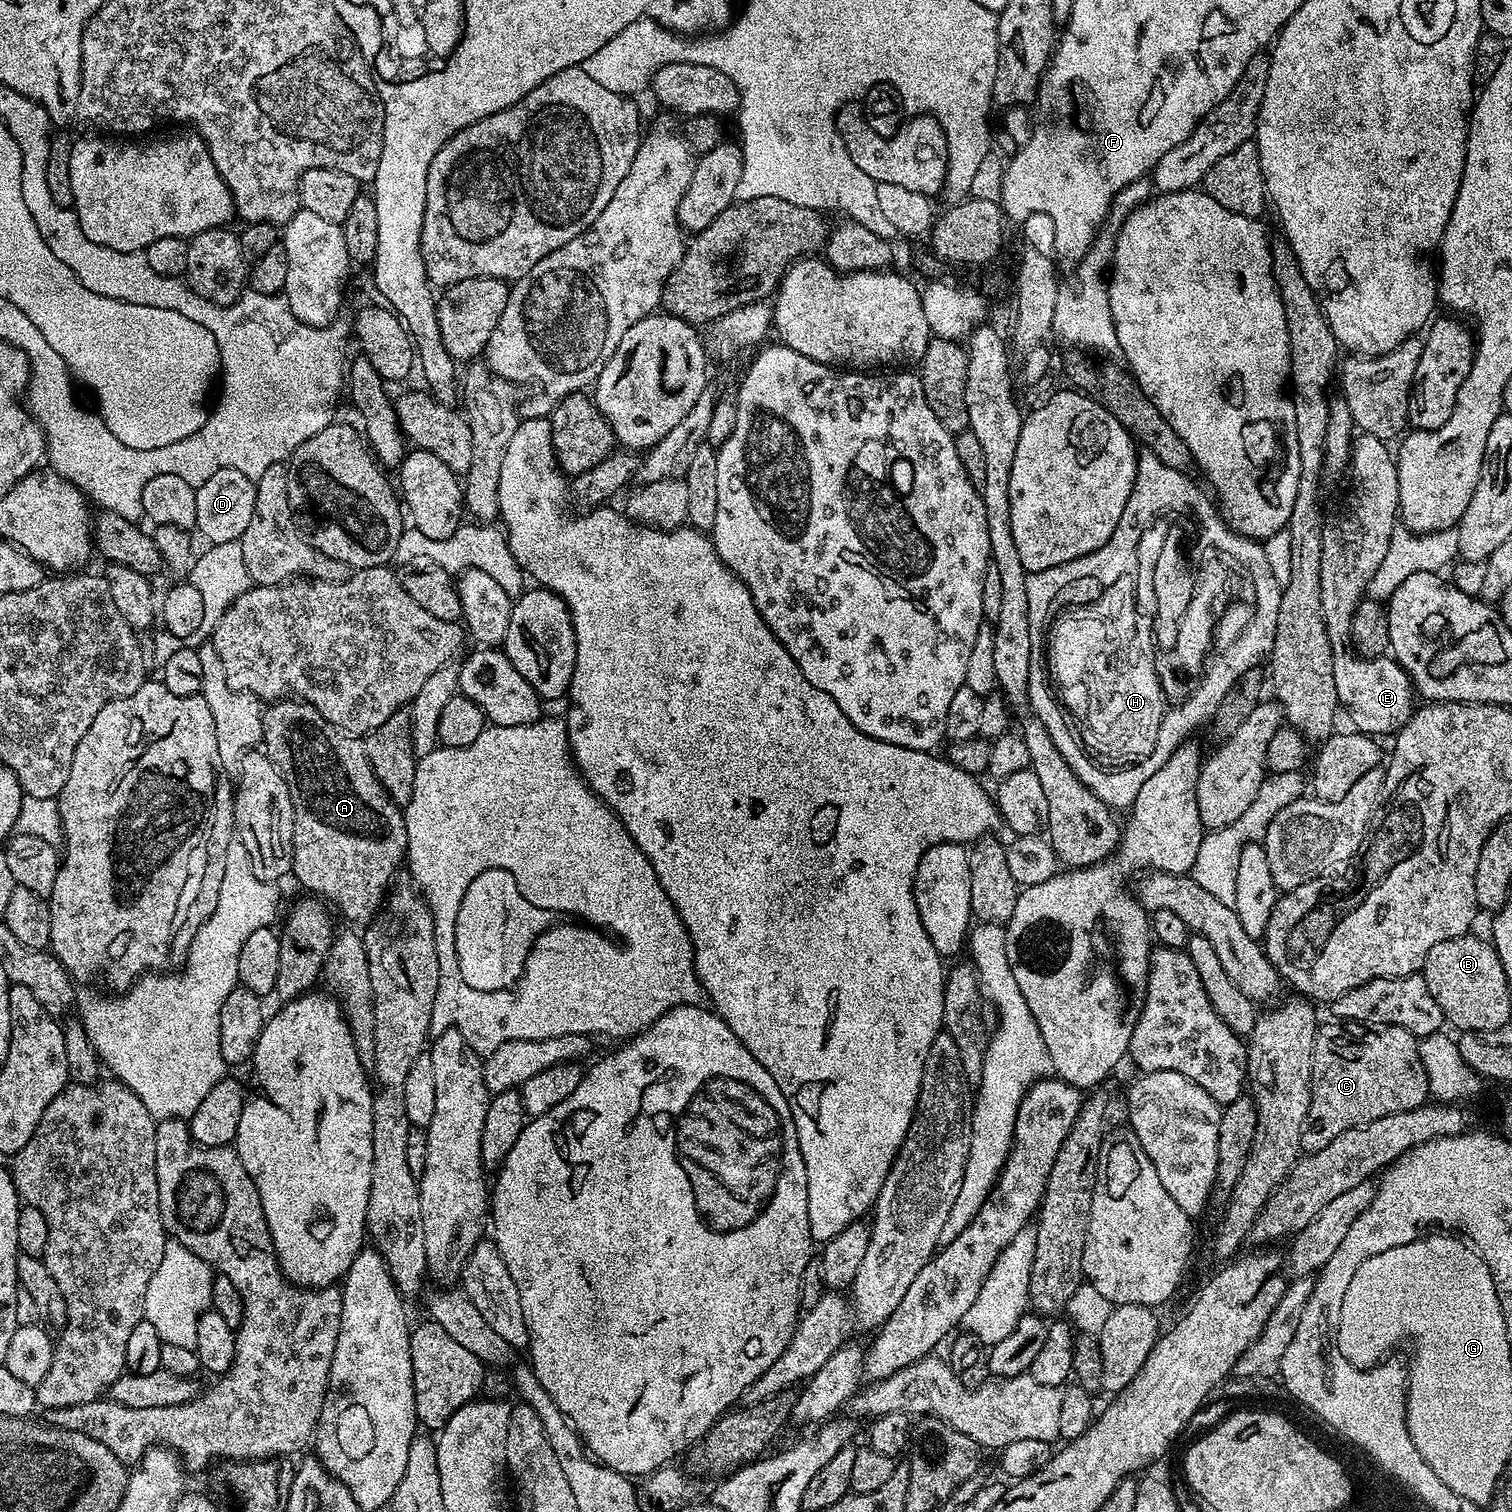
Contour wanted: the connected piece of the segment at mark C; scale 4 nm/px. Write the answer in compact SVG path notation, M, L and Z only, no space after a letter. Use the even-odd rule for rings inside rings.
M1321 1023L1316 1033L1312 1097L1300 1143L1305 1153L1322 1150L1338 1134L1346 1134L1346 1130L1369 1124L1386 1114L1421 1108L1430 1096L1417 1037L1402 1030L1402 1026L1331 1023Z

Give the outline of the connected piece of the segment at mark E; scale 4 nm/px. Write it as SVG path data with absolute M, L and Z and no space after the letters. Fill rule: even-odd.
M1357 435L1352 441L1352 459L1348 461L1346 477L1352 485L1344 500L1344 509L1327 517L1322 530L1322 614L1326 618L1326 638L1330 638L1330 650L1334 662L1334 690L1341 709L1348 711L1351 727L1373 738L1381 738L1389 732L1395 734L1412 717L1414 685L1408 671L1391 655L1362 656L1350 647L1352 643L1352 615L1361 600L1365 599L1368 583L1374 578L1391 544L1390 535L1398 528L1400 495L1398 494L1398 470L1393 449L1385 441L1373 436Z

